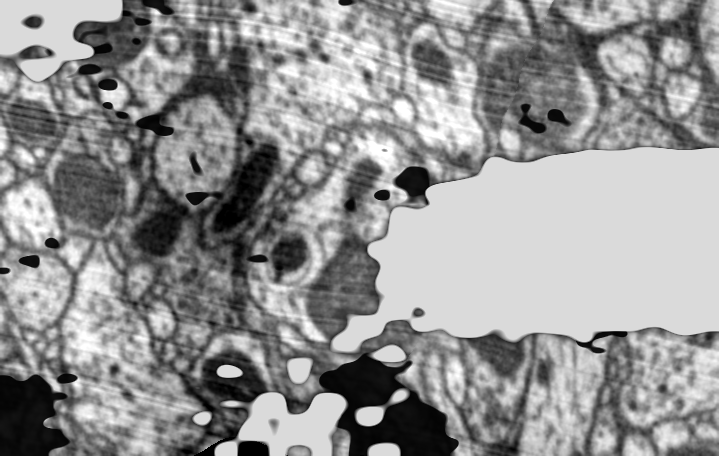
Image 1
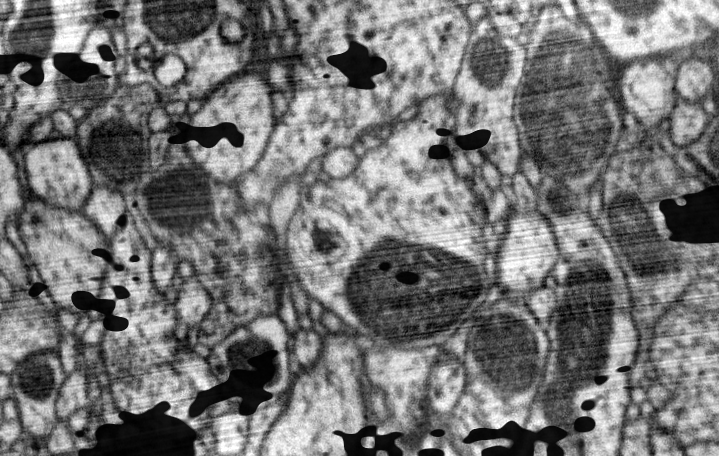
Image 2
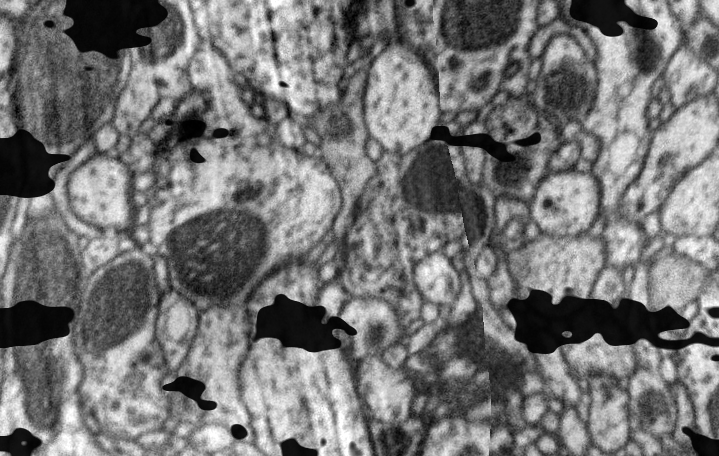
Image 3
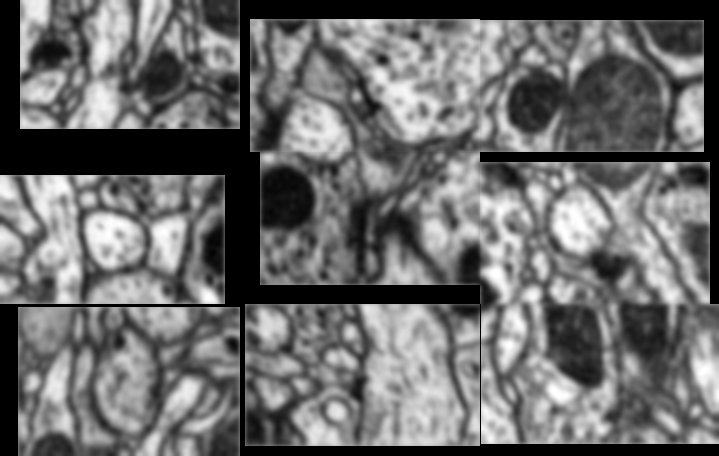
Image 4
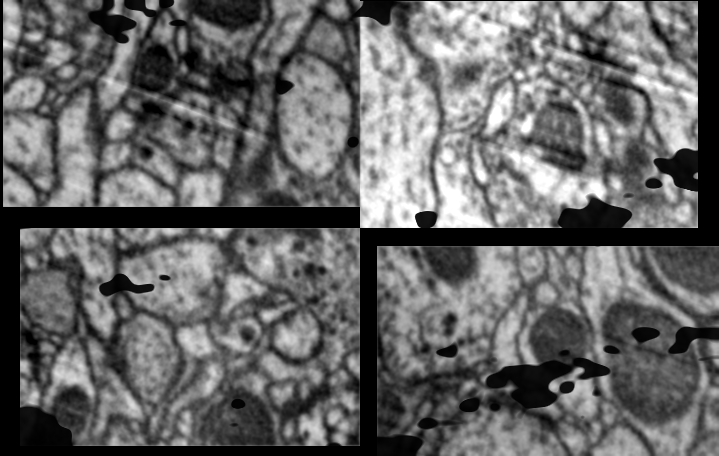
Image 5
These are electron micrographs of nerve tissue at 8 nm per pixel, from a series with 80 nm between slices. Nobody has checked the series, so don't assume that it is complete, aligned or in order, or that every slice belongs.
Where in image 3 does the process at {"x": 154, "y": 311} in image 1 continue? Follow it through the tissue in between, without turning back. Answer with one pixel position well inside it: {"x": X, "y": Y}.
{"x": 437, "y": 280}

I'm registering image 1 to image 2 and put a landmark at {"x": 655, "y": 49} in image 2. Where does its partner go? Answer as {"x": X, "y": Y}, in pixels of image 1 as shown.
{"x": 634, "y": 23}

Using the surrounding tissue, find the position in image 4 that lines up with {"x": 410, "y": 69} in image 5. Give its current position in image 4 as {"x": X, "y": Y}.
{"x": 433, "y": 272}

